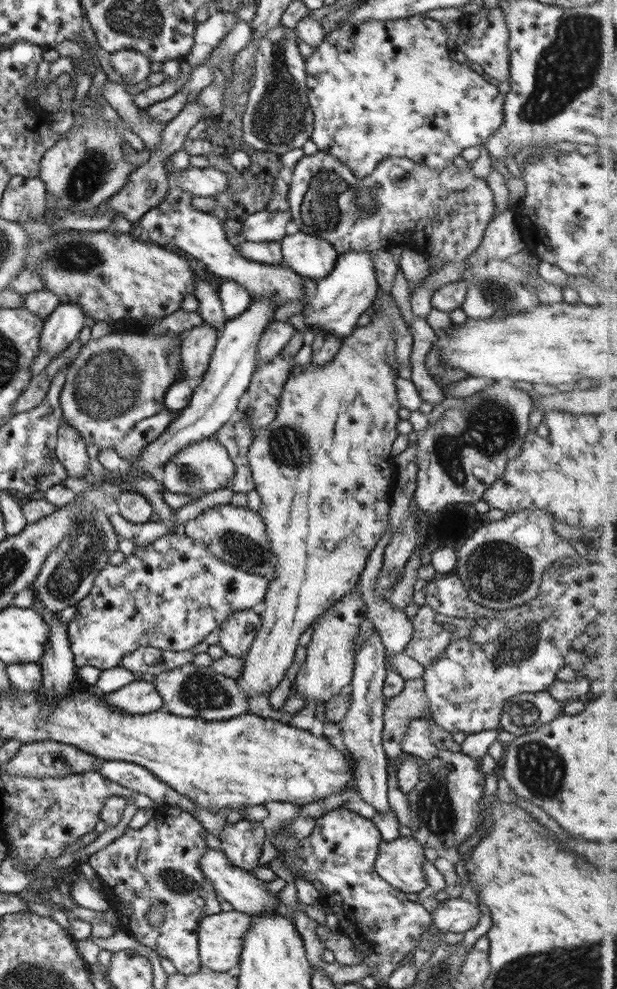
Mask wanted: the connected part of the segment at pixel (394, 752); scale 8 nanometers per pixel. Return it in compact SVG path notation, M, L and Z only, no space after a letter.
M421 677L406 680L399 694L385 699L382 710L382 749L387 757L393 759L403 753L400 742L407 724L422 717L429 709L423 685Z

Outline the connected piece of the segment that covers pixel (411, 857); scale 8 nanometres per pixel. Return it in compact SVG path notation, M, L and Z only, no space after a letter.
M411 836L381 842L374 862L375 872L398 891L421 892L427 884L422 869L423 849Z

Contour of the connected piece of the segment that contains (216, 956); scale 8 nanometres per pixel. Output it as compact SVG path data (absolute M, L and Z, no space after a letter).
M231 910L205 916L198 923L200 966L212 972L234 972L241 954L241 937L251 927L251 916Z

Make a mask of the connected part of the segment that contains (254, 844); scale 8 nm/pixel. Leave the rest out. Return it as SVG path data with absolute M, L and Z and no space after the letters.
M241 819L236 823L224 825L219 833L219 851L232 865L251 871L258 866L257 859L263 844L264 832L260 822Z

